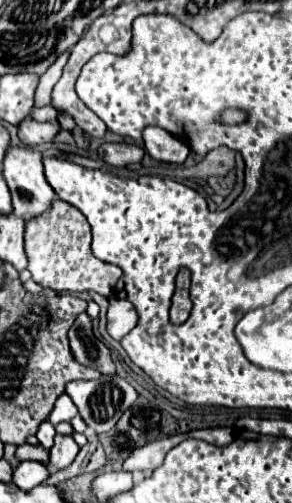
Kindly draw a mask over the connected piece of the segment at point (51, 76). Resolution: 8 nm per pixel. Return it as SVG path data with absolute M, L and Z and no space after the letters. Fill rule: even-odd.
M69 51L60 55L48 70L40 76L34 96L34 105L43 107L51 104L51 92L54 85L60 79L62 70L68 61Z

